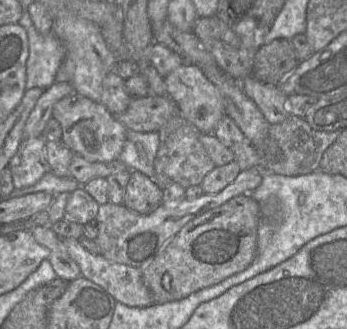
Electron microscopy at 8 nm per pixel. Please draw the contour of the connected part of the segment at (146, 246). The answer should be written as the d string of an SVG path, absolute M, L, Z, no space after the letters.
M261 168L242 170L233 182L217 194L202 194L193 200L185 198L178 203L161 204L146 215L134 213L123 204L102 204L95 218L98 227L95 241L100 248L100 254L111 262L142 270L189 221L221 206L233 197L251 193L261 184L263 174Z

